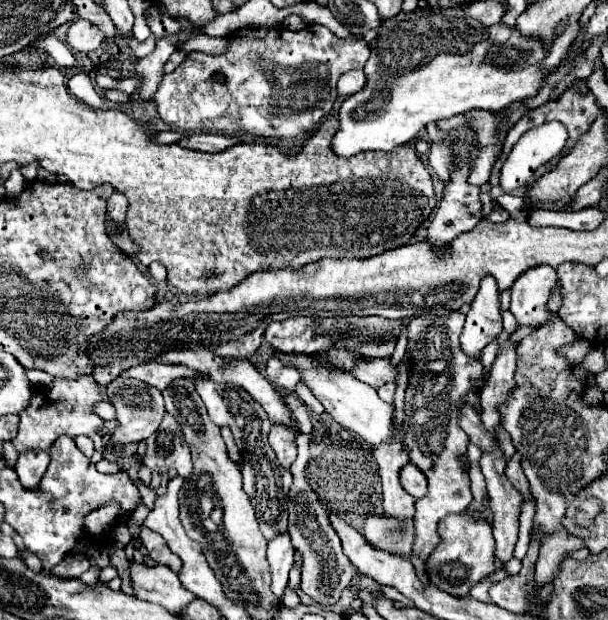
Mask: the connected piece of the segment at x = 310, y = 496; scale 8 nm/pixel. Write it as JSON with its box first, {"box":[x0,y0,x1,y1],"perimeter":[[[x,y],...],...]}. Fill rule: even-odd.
{"box":[289,433,355,604],"perimeter":[[[301,433],[297,437],[297,458],[290,467],[293,474],[293,486],[289,492],[289,536],[293,542],[293,548],[303,554],[303,566],[301,566],[301,590],[309,594],[317,604],[335,604],[341,596],[341,590],[349,586],[355,566],[349,562],[349,558],[343,554],[341,540],[337,538],[337,532],[333,530],[329,522],[329,512],[321,504],[319,496],[311,490],[311,486],[305,480],[305,468],[309,462],[310,434]]]}

